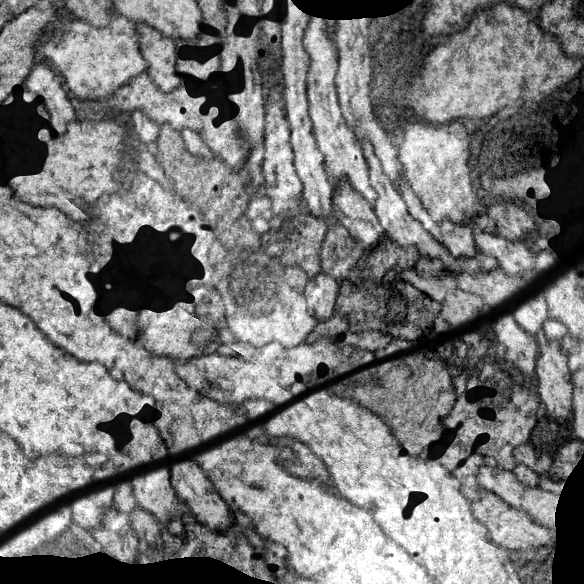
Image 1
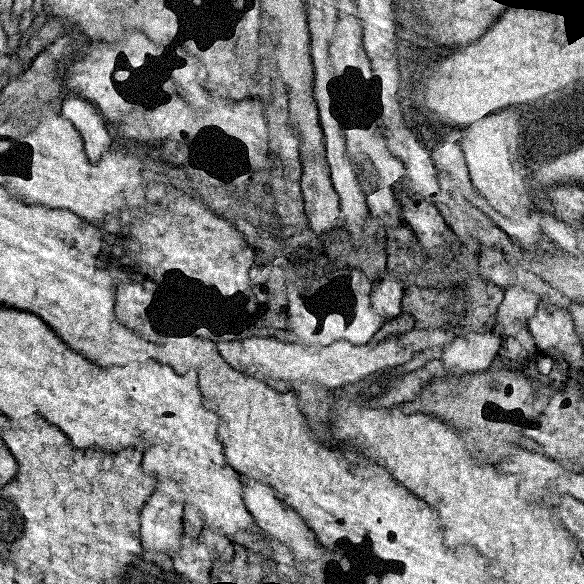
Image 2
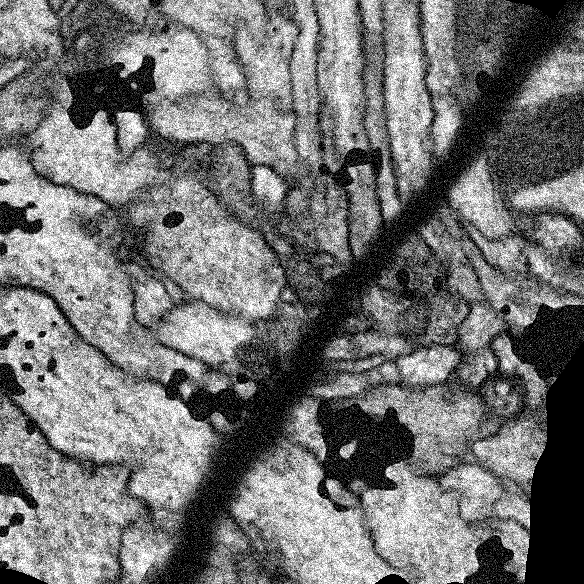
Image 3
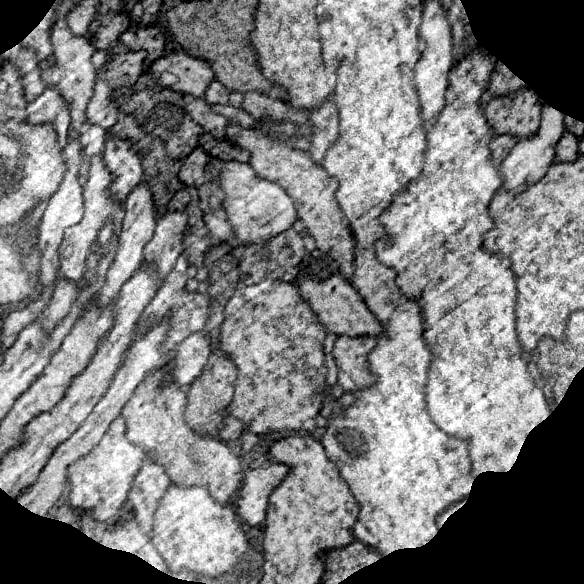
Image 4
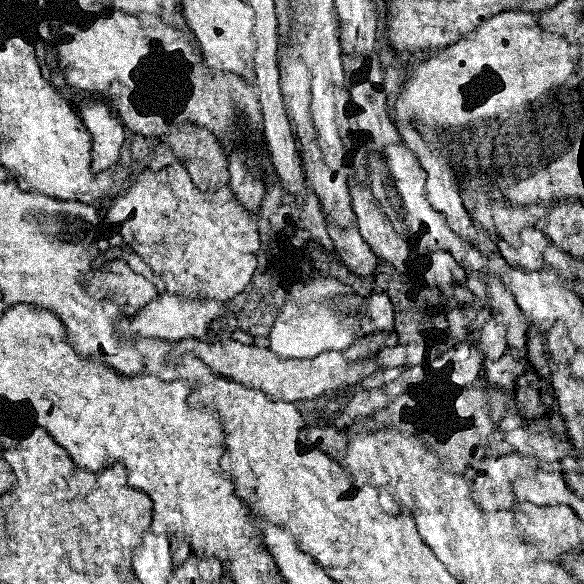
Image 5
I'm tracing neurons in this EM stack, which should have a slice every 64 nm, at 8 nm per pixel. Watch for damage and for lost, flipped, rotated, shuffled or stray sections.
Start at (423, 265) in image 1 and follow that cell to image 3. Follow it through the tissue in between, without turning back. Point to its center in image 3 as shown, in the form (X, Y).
(463, 279)

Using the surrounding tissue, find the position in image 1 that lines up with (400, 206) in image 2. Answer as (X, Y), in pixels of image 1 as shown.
(340, 212)

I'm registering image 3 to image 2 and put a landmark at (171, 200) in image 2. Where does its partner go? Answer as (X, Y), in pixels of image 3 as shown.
(196, 200)

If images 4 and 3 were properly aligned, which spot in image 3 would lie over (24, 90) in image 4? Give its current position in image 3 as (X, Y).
(544, 261)

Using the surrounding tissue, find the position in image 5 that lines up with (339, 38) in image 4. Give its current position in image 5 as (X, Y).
(371, 503)

